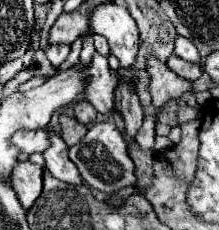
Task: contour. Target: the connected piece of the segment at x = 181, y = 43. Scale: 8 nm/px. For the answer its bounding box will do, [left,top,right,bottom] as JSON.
[174,36,200,64]

